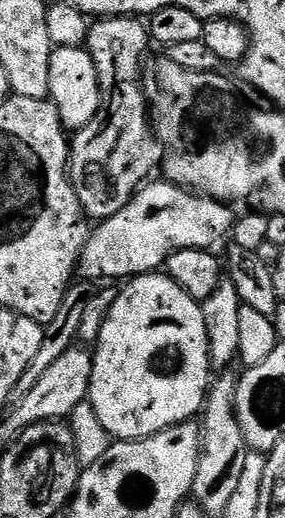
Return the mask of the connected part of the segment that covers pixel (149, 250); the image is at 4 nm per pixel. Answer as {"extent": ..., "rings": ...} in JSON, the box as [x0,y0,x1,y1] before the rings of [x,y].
{"extent":[79,180,235,284],"rings":[[[149,180],[133,195],[133,198],[115,216],[98,221],[92,227],[87,244],[81,253],[79,274],[82,279],[94,284],[101,284],[104,278],[121,278],[128,280],[138,278],[141,274],[152,274],[160,271],[165,262],[175,252],[183,252],[183,248],[199,248],[208,250],[216,247],[220,238],[228,239],[233,232],[235,214],[223,202],[216,202],[214,198],[206,198],[203,194],[194,194],[191,190],[184,190],[173,182]]]}

